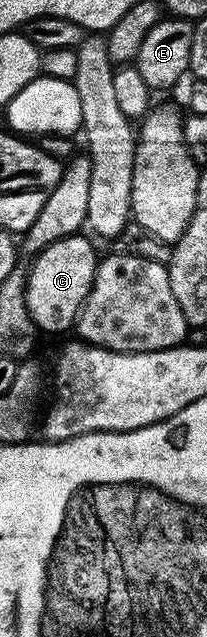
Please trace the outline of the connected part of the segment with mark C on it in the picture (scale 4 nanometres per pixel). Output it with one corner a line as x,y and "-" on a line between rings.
83,234
66,236
57,242
53,242
48,248
42,248
34,257
35,260
31,264
31,269
25,272
25,287
23,297
25,298
25,306
34,327
41,333
43,332
63,332
74,325
77,314
81,310
81,306
85,302
85,298
93,284
95,277
95,266
97,263
97,255
95,256
95,248
89,241
83,237

